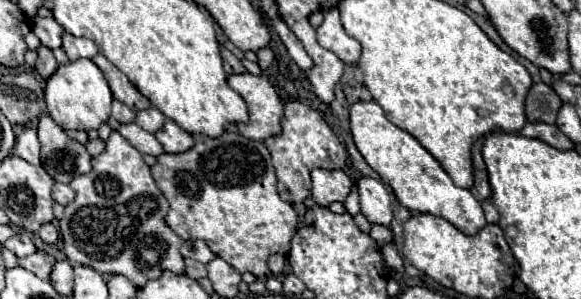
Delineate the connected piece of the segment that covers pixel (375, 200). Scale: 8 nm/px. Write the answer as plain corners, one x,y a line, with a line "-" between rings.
361,178
359,184
359,198
363,204
363,216
371,224
381,224
381,226
391,226
393,220
393,208
391,196
387,187
379,180
373,178

